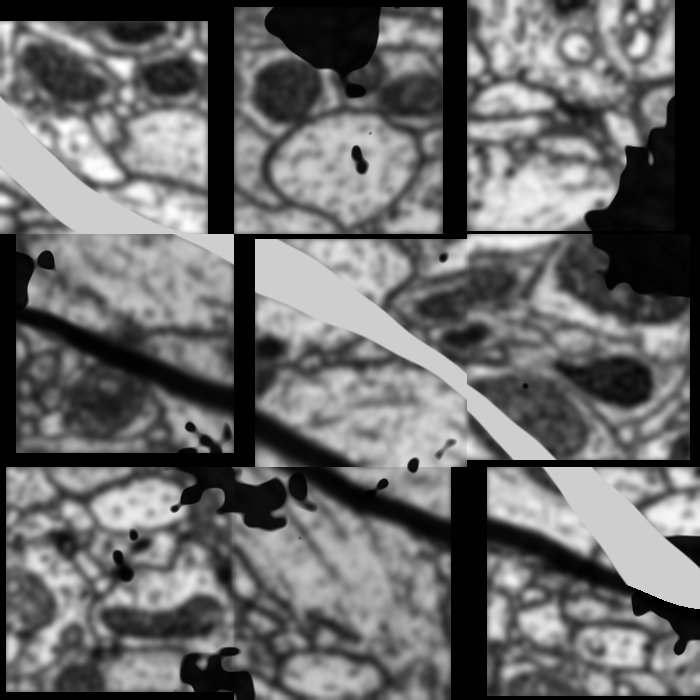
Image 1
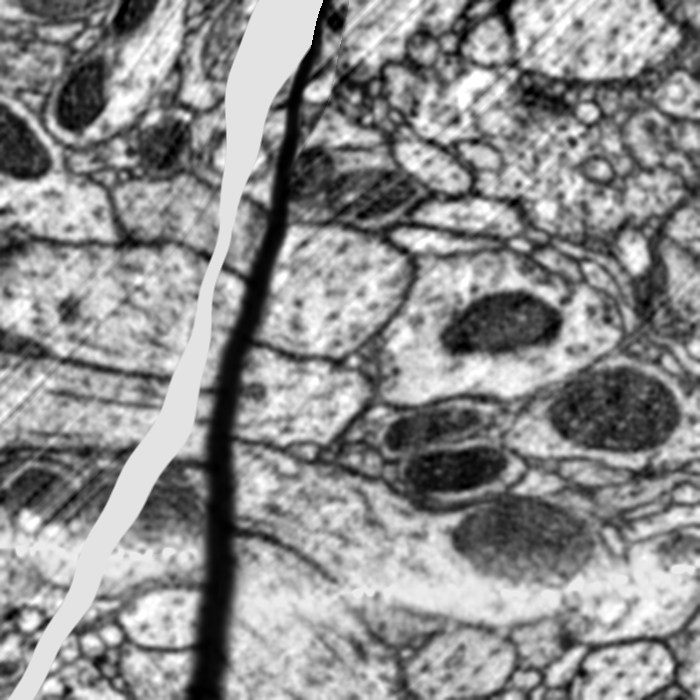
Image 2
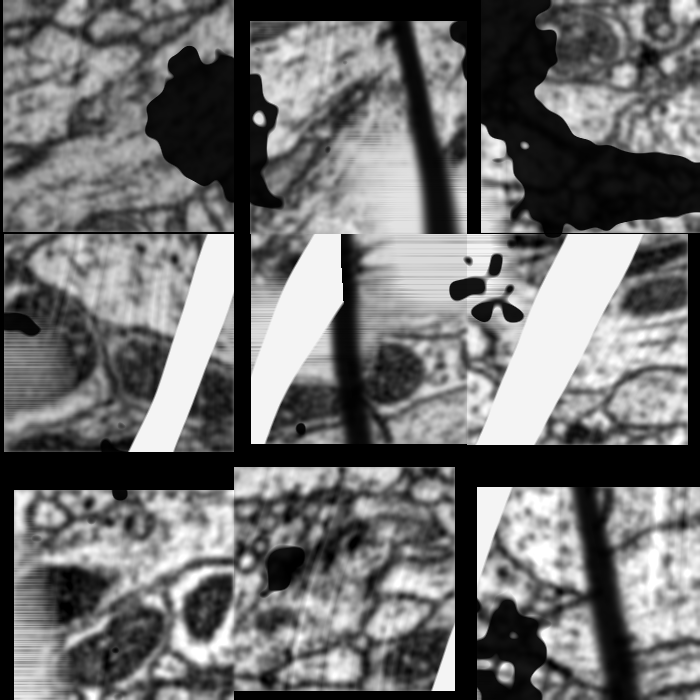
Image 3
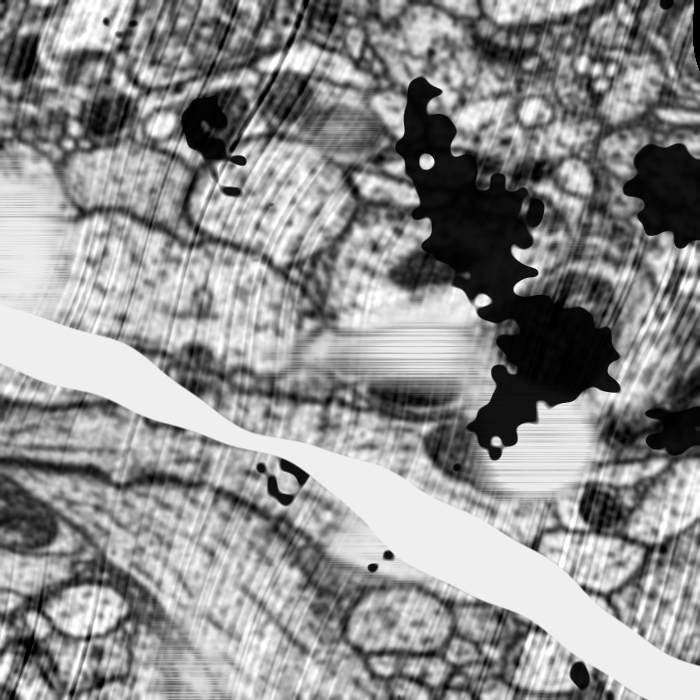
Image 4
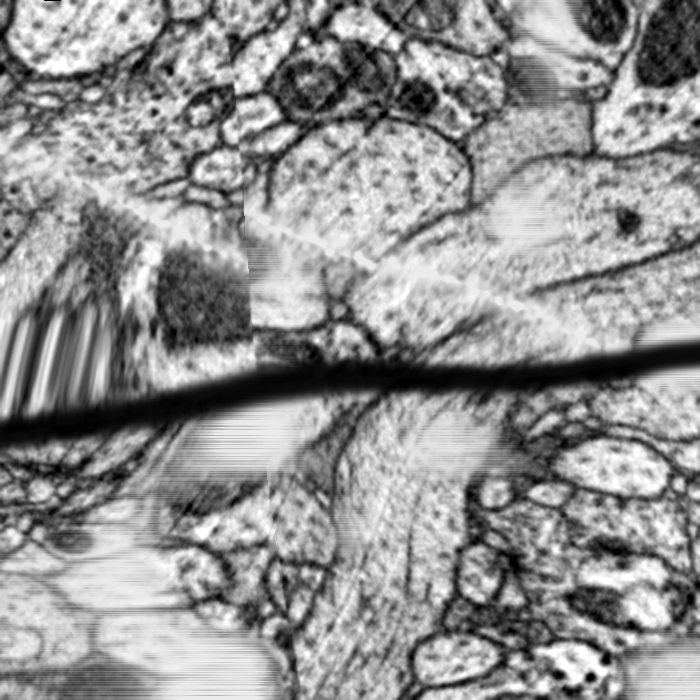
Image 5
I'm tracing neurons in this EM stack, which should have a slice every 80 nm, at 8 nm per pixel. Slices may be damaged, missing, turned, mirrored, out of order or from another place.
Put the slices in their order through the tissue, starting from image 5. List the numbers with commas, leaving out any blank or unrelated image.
5, 2, 4, 1, 3

